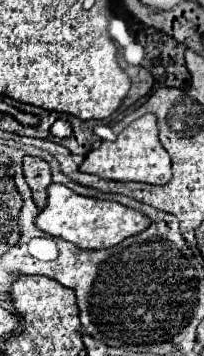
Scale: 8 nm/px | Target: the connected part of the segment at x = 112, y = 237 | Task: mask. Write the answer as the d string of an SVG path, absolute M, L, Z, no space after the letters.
M51 184L47 188L47 206L35 218L35 226L51 236L59 236L79 248L103 250L123 242L129 236L135 236L149 228L151 220L137 210L131 210L119 202L87 198L71 192L63 184Z

